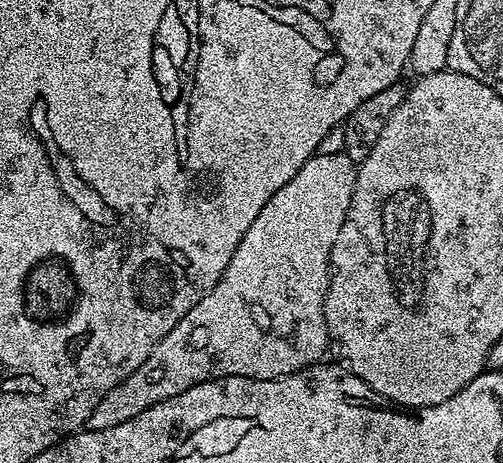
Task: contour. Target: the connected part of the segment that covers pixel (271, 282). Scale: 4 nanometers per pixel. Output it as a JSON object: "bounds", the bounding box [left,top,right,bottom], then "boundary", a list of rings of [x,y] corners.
{"bounds":[87,151,358,431],"boundary":[[[317,151],[309,161],[302,163],[298,175],[294,175],[294,179],[290,179],[290,183],[286,183],[286,187],[278,187],[278,191],[274,191],[270,203],[266,203],[266,207],[262,207],[262,211],[258,211],[258,219],[254,219],[254,223],[250,223],[246,235],[242,235],[242,243],[238,243],[234,255],[230,255],[230,263],[226,263],[226,271],[222,271],[222,279],[218,279],[218,283],[214,283],[211,291],[202,299],[198,299],[198,303],[194,307],[190,307],[190,311],[186,311],[186,315],[182,315],[182,319],[178,319],[178,323],[173,329],[152,348],[148,358],[142,363],[142,367],[138,367],[138,371],[134,371],[125,381],[118,383],[118,387],[114,387],[110,391],[106,391],[106,395],[102,395],[98,407],[94,407],[94,411],[90,415],[87,428],[102,431],[106,427],[118,427],[118,423],[126,423],[126,419],[134,419],[134,415],[146,411],[146,407],[154,407],[154,403],[162,403],[198,383],[213,381],[219,377],[249,377],[259,381],[277,381],[279,377],[289,377],[291,373],[297,373],[299,369],[317,364],[323,358],[320,356],[326,351],[329,352],[328,328],[324,318],[324,296],[328,290],[332,248],[338,239],[338,231],[342,231],[342,223],[346,219],[350,199],[354,195],[358,165],[357,162],[351,161],[347,153],[343,151],[324,152]]]}

